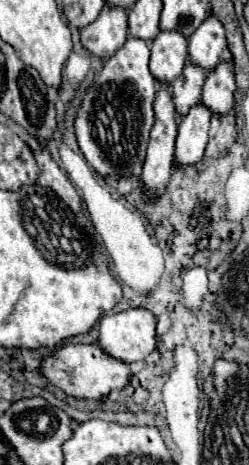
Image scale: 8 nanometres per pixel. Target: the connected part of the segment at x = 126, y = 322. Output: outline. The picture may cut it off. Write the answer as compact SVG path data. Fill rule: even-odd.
M132 308L132 310L124 310L118 314L106 314L100 320L98 326L98 346L112 358L120 360L120 362L138 362L144 360L146 356L150 356L156 350L158 344L158 336L156 336L156 318L152 312L144 310L144 308Z

